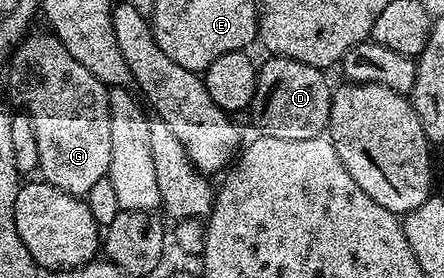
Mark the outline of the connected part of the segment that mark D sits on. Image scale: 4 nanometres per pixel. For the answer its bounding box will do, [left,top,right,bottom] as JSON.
[251,55,333,139]

